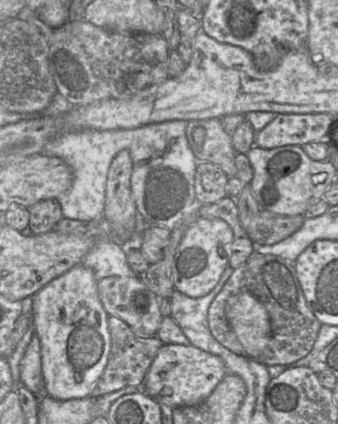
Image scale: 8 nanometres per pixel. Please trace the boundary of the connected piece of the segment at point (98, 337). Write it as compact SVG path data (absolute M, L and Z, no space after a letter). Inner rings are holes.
M82 263L56 277L33 297L32 324L41 347L45 395L55 400L90 396L111 350L108 317L98 294L94 271Z

